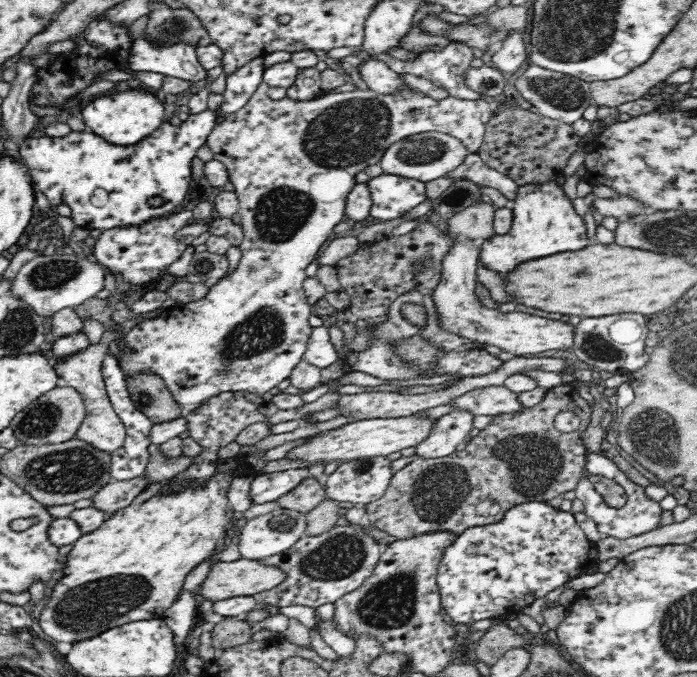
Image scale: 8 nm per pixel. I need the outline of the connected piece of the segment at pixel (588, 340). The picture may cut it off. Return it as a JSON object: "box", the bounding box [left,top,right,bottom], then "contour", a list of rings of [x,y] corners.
{"box":[573,313,650,372],"contour":[[[622,313],[598,318],[581,318],[573,330],[573,350],[579,361],[606,372],[632,372],[642,368],[650,356],[644,354],[648,321],[643,314]]]}

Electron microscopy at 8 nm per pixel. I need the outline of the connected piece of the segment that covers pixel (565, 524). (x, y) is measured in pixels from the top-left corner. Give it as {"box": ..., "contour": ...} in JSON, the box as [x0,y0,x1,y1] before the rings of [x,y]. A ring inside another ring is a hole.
{"box":[436,501,599,628],"contour":[[[524,501],[506,509],[499,521],[467,528],[458,534],[456,540],[444,551],[436,573],[441,607],[453,624],[459,628],[486,618],[493,620],[520,613],[522,608],[534,600],[582,576],[587,568],[597,564],[599,554],[596,543],[586,539],[575,515],[551,506],[546,501]]]}

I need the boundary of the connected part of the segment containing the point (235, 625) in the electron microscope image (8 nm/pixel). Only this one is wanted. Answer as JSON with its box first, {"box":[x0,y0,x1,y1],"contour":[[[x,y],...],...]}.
{"box":[211,617,252,650],"contour":[[[224,617],[211,636],[211,644],[217,650],[237,647],[252,640],[252,624],[238,617]]]}

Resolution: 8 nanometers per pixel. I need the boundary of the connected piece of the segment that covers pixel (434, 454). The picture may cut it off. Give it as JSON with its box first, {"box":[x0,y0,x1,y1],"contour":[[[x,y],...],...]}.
{"box":[416,411,473,459],"contour":[[[450,411],[436,419],[430,427],[428,436],[417,444],[416,454],[431,459],[454,453],[458,444],[469,439],[473,417],[469,412]]]}

